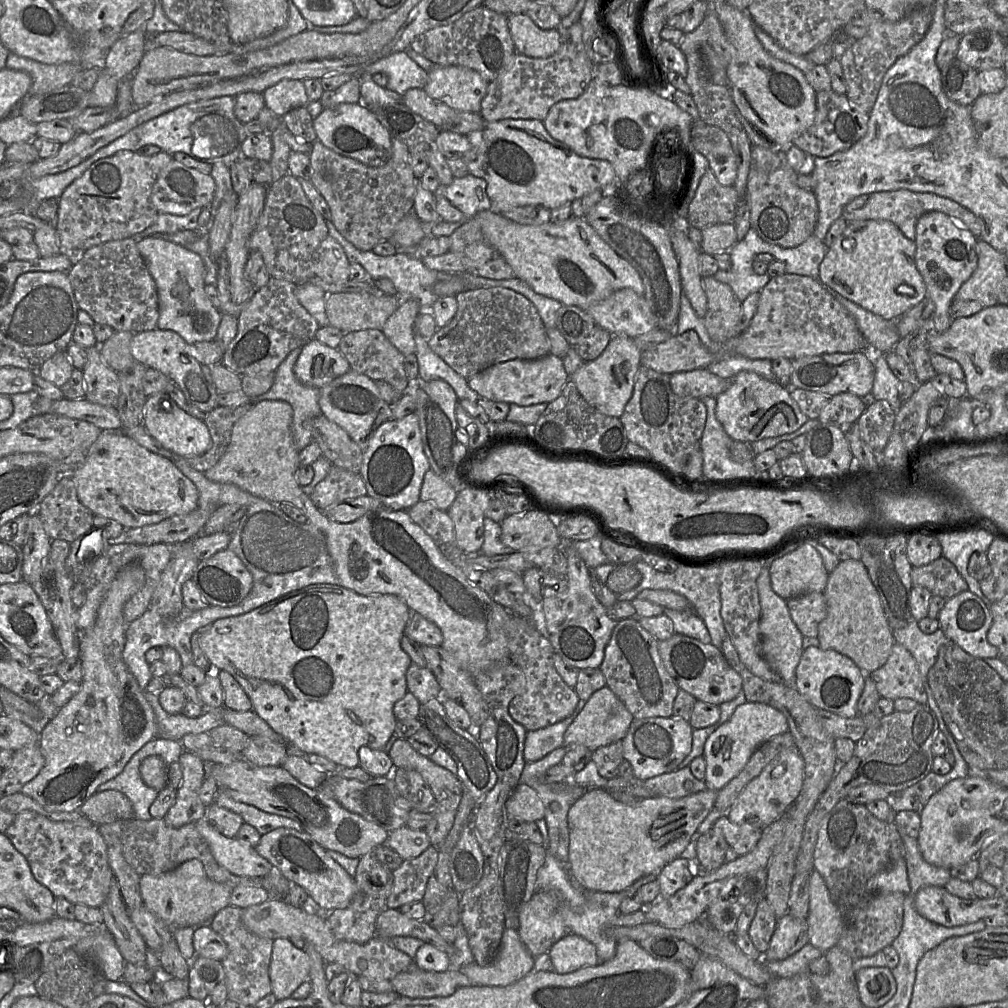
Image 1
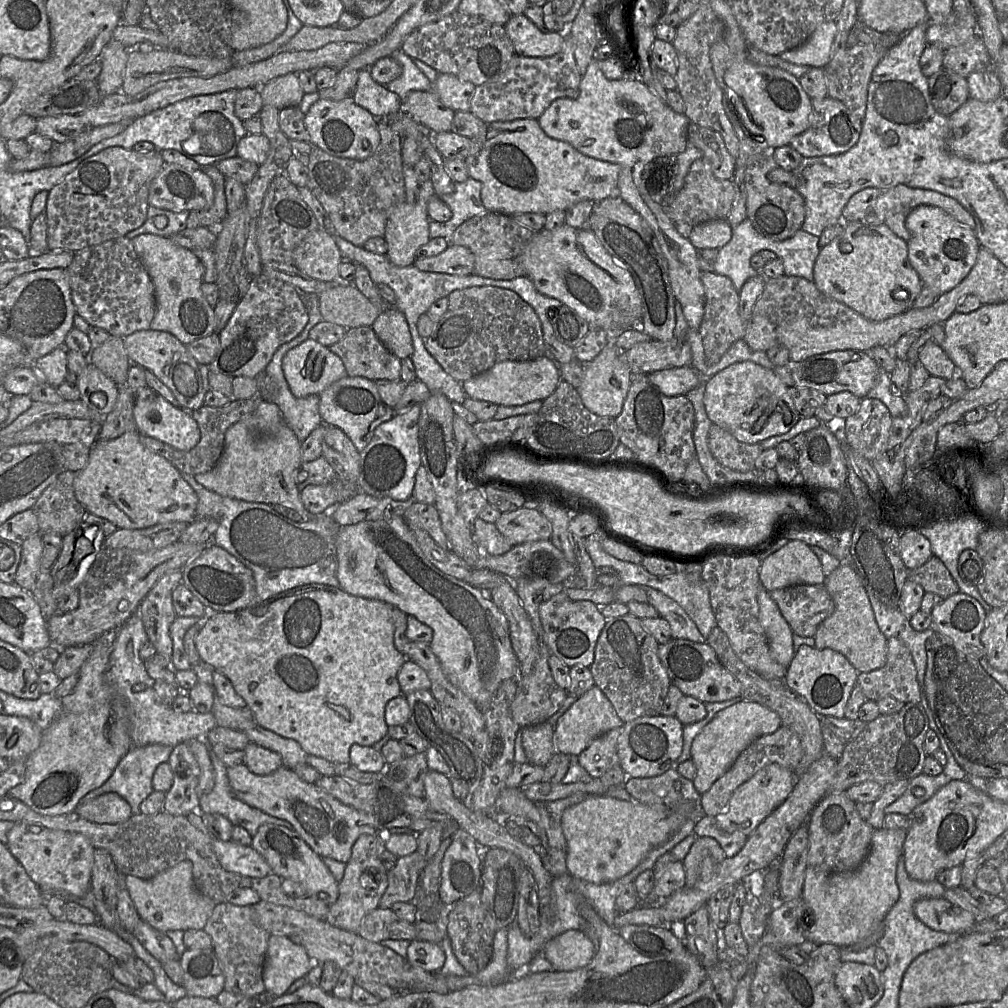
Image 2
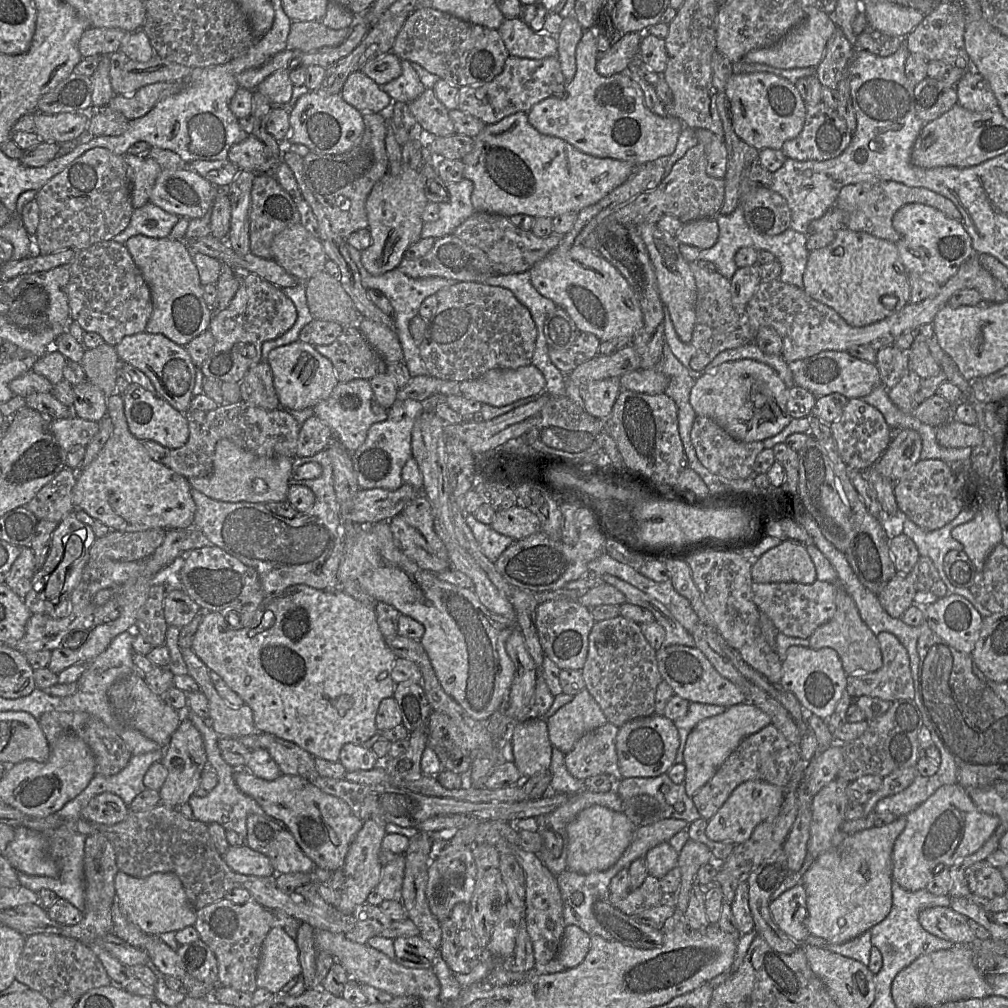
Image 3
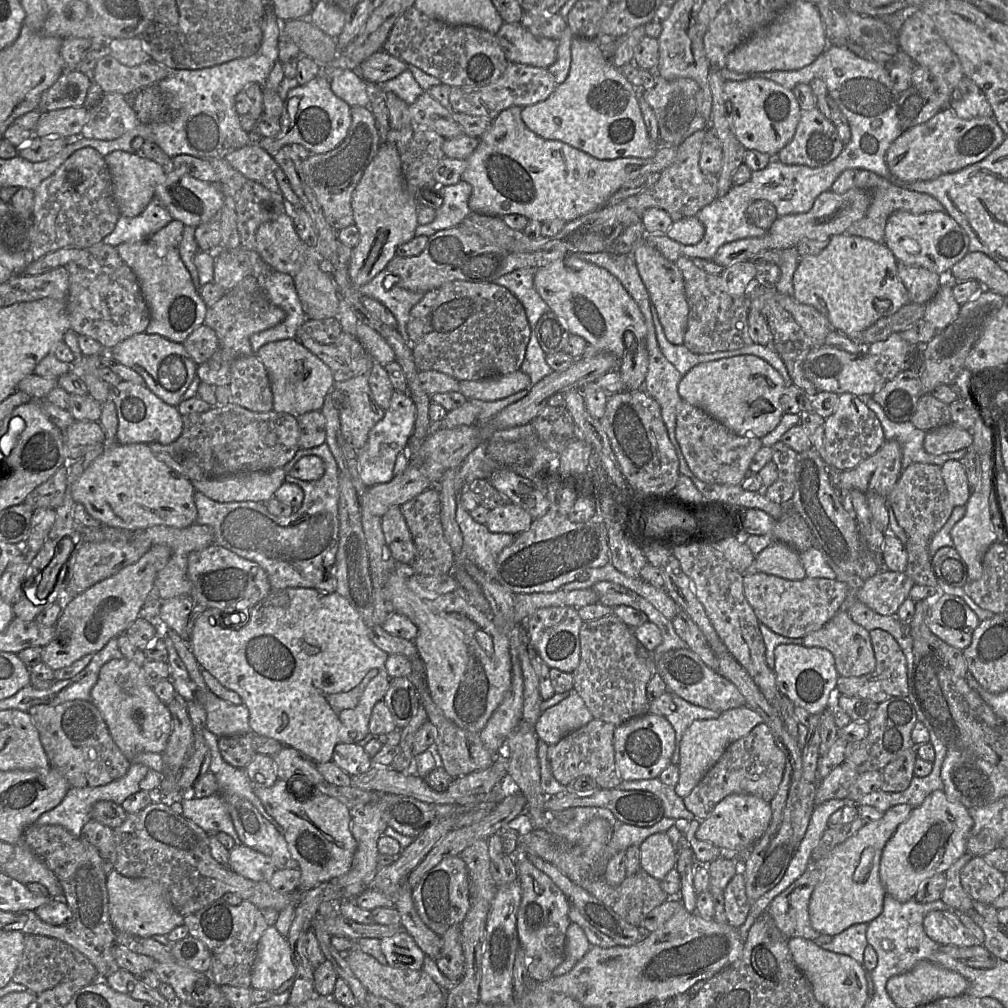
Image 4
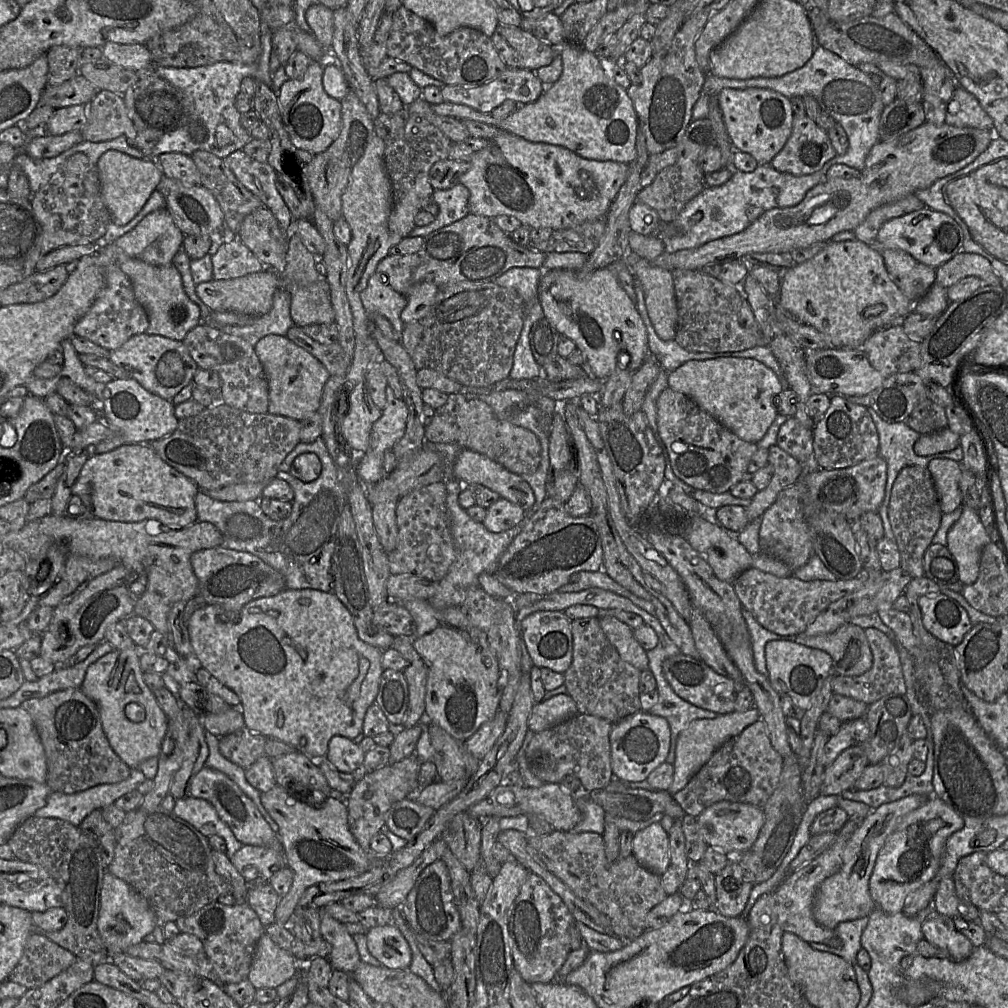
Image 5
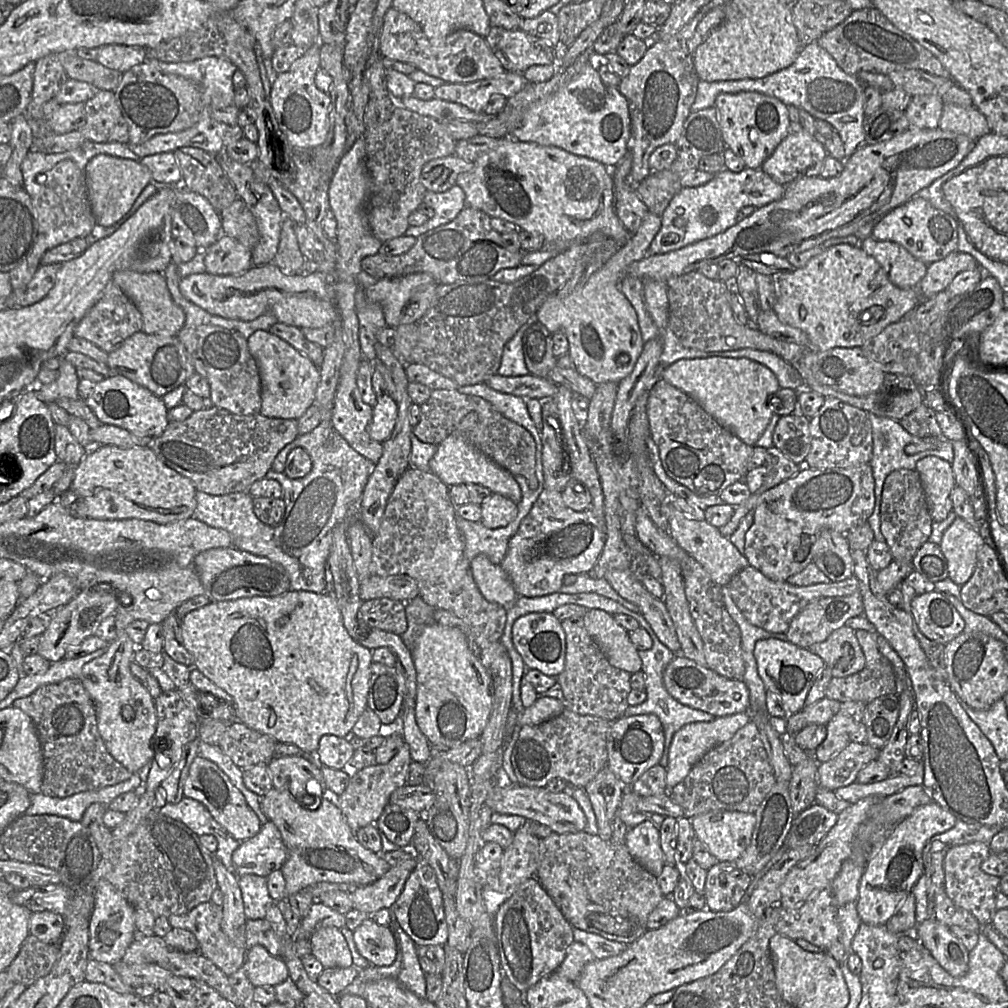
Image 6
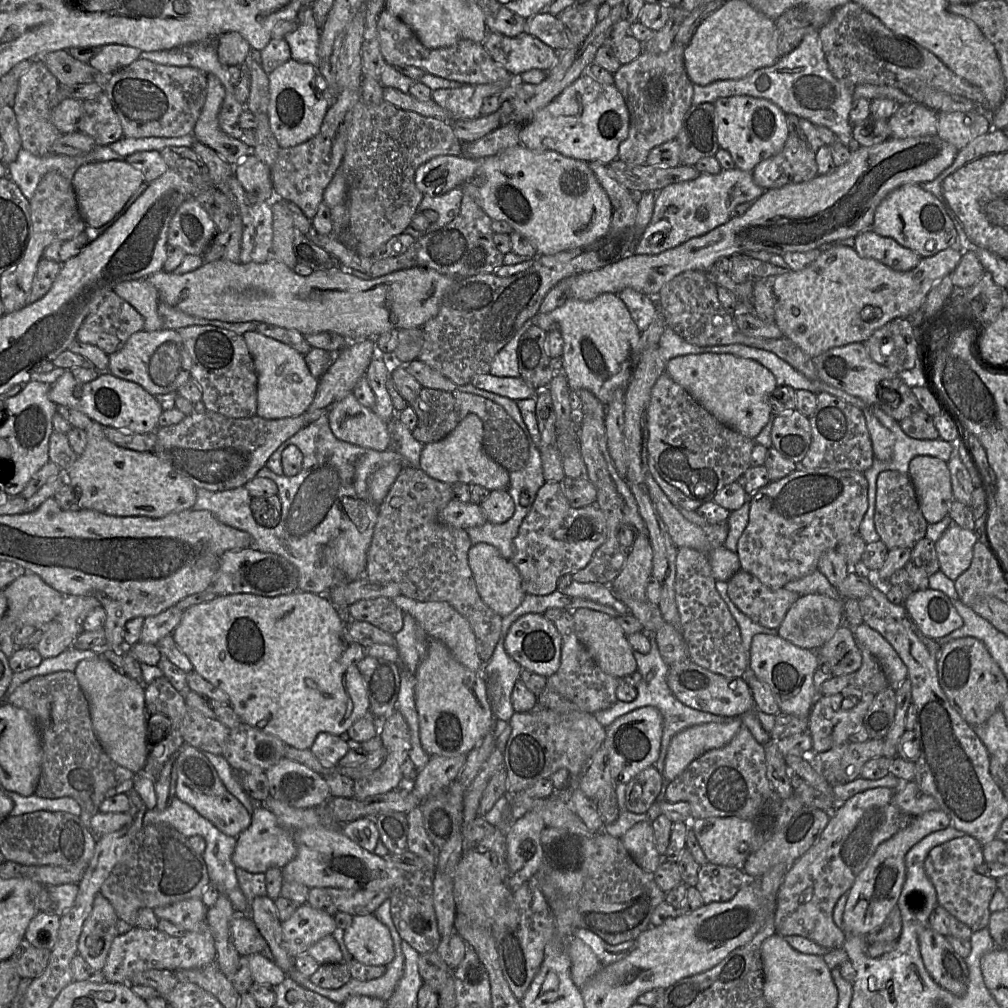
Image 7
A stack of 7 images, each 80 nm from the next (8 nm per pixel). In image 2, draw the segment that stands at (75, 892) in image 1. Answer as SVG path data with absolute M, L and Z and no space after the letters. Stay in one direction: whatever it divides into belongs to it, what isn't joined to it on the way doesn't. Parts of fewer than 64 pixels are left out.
M17 822L8 832L7 846L47 897L54 894L69 894L82 898L91 891L96 848L84 835L52 830L28 822Z

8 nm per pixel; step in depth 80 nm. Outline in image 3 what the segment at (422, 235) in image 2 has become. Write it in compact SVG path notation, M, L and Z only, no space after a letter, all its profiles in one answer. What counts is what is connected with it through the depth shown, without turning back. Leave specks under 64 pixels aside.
M401 162L398 174L388 173L372 188L366 200L368 230L372 243L361 251L361 264L373 276L398 268L407 248L421 239L422 213L428 204L425 177Z

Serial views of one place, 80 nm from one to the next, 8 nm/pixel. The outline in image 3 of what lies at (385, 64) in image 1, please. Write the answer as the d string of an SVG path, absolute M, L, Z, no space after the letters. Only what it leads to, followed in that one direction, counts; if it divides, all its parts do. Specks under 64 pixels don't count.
M400 60L402 65L401 75L387 84L379 85L393 101L409 104L418 98L427 88L421 82L411 62Z

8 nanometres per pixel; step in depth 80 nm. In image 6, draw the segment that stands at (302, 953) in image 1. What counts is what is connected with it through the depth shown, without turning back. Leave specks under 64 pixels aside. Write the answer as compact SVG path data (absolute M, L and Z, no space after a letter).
M254 945L248 949L244 969L254 987L276 986L289 977L284 960L271 955L262 945Z

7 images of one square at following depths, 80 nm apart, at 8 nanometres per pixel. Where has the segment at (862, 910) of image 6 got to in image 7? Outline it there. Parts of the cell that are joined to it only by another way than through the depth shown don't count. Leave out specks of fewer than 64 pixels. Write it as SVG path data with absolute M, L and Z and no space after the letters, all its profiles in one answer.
M932 810L913 818L910 824L882 842L871 856L866 866L856 877L848 891L843 912L842 929L847 935L865 936L878 928L896 907L906 879L905 856L920 840L930 833L950 826L950 817L942 810Z

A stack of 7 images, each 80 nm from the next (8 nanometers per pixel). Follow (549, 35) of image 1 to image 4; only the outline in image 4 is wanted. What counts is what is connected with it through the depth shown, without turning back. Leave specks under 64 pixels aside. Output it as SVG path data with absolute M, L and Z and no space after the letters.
M520 22L504 23L496 38L508 62L547 69L556 59L556 40L536 36Z

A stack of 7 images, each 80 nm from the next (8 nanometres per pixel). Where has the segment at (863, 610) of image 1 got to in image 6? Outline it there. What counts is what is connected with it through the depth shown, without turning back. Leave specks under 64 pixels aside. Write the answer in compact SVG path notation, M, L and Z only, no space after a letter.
M846 625L832 632L825 641L813 644L807 649L824 660L833 677L858 673L866 664L855 630Z

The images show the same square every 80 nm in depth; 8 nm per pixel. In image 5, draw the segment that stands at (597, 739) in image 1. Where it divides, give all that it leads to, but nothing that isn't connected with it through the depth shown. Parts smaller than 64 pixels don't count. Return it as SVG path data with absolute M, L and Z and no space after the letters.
M559 694L537 703L528 726L532 732L542 732L580 714L576 702L568 694Z

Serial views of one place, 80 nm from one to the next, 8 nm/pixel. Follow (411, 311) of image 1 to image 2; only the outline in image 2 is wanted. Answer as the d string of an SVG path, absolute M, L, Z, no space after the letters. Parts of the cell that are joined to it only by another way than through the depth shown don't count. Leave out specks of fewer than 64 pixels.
M387 307L371 328L384 346L399 359L411 357L413 342L405 315L396 307Z

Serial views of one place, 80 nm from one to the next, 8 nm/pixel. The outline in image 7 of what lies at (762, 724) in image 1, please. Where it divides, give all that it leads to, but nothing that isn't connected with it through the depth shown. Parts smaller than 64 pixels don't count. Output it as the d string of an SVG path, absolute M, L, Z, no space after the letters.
M740 716L725 722L692 726L677 733L668 748L664 778L673 781L703 753L727 745L742 725Z

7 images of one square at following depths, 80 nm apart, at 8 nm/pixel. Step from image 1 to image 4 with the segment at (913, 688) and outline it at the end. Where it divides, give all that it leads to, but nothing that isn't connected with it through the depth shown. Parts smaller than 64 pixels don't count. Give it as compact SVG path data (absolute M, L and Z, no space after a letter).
M874 629L869 631L869 634L876 658L875 670L863 676L840 676L837 680L837 693L868 699L876 703L884 702L894 696L909 696L907 660L901 647L894 637L884 630Z

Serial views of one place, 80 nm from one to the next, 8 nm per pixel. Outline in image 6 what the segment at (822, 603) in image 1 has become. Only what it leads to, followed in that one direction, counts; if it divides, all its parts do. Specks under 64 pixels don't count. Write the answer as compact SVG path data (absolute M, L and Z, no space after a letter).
M752 566L736 573L726 587L732 600L747 620L772 633L786 633L794 617L814 600L842 597L860 591L860 583L855 575L840 582L800 587L789 584L787 581L771 580Z

